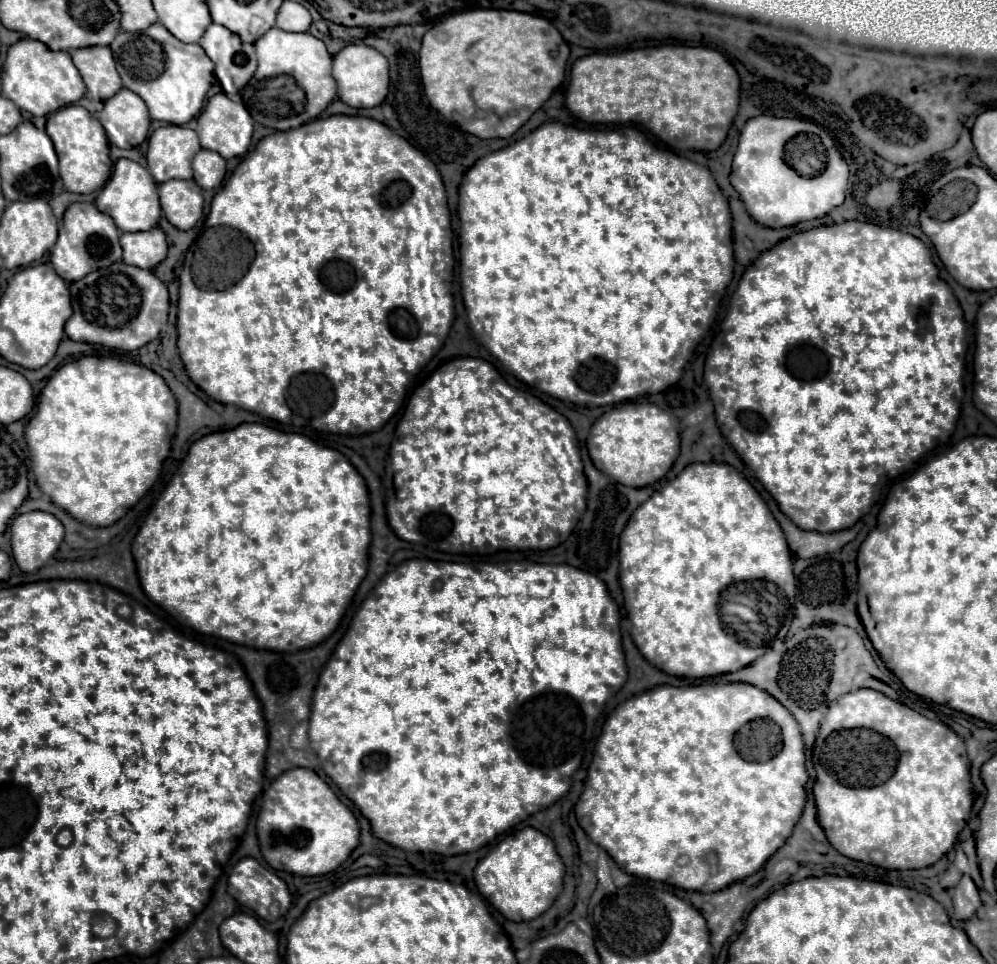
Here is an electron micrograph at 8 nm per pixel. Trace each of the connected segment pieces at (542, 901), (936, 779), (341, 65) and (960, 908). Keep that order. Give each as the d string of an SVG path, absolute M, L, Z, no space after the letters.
M524 827L506 835L492 853L474 869L474 881L486 901L510 921L530 921L542 915L562 891L564 863L556 853L554 841L534 827Z
M858 689L838 697L820 723L814 743L818 823L832 847L856 861L884 869L922 869L948 853L964 829L974 795L964 741L944 723L930 721L914 709L874 689Z
M348 45L334 55L332 77L338 83L338 97L350 107L376 107L388 95L388 59L368 45Z
M964 875L960 879L960 883L954 887L954 895L952 895L952 903L954 903L954 913L956 913L956 919L964 921L964 919L970 919L976 909L980 907L980 895L978 895L978 889L974 885L974 881Z

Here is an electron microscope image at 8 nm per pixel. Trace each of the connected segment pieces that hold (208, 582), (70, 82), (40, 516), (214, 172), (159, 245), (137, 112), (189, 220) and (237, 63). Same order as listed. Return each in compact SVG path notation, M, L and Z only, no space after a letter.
M242 423L230 431L204 435L190 447L178 475L172 477L166 491L160 495L154 509L140 527L132 543L132 555L136 559L142 589L154 603L164 605L164 609L172 617L184 619L190 627L194 627L204 635L214 635L254 649L294 653L298 649L306 649L324 641L338 627L346 611L346 605L352 601L360 581L366 575L368 545L370 545L370 505L366 481L342 453L336 453L330 447L320 447L306 435L282 433L278 429L260 423Z
M28 37L8 49L8 57L4 61L2 95L14 101L20 109L40 117L76 103L84 93L86 85L66 51L50 51L44 43Z
M42 511L18 515L10 527L12 531L12 555L16 565L26 571L38 571L56 551L64 539L62 523Z
M202 149L192 161L192 169L194 169L194 181L202 189L216 189L220 187L226 175L226 161L218 153Z
M160 227L140 233L122 233L120 243L124 249L124 263L140 269L154 269L168 253L166 235Z
M122 89L114 97L104 101L104 109L97 119L105 129L112 146L123 149L138 147L148 137L148 107L130 89Z
M172 179L158 185L160 205L164 211L164 217L180 231L192 229L198 219L202 217L202 189L190 179L180 181Z
M212 23L206 29L206 33L202 35L200 45L204 47L206 55L216 63L216 71L214 73L216 73L222 89L228 95L238 93L250 81L250 77L254 75L254 71L256 71L256 53L254 53L254 47L250 43L242 43L242 39L236 33L228 31L226 27L222 27L218 23Z

